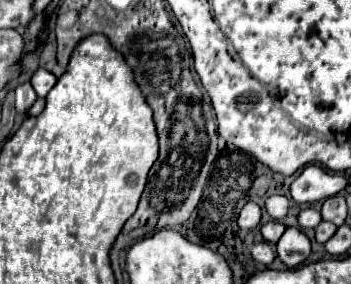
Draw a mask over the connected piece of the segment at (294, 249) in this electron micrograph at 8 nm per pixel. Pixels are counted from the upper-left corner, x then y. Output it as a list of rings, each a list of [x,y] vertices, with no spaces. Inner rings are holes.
[[[289,227],[277,241],[277,255],[287,267],[301,265],[311,253],[311,241],[301,229]]]

